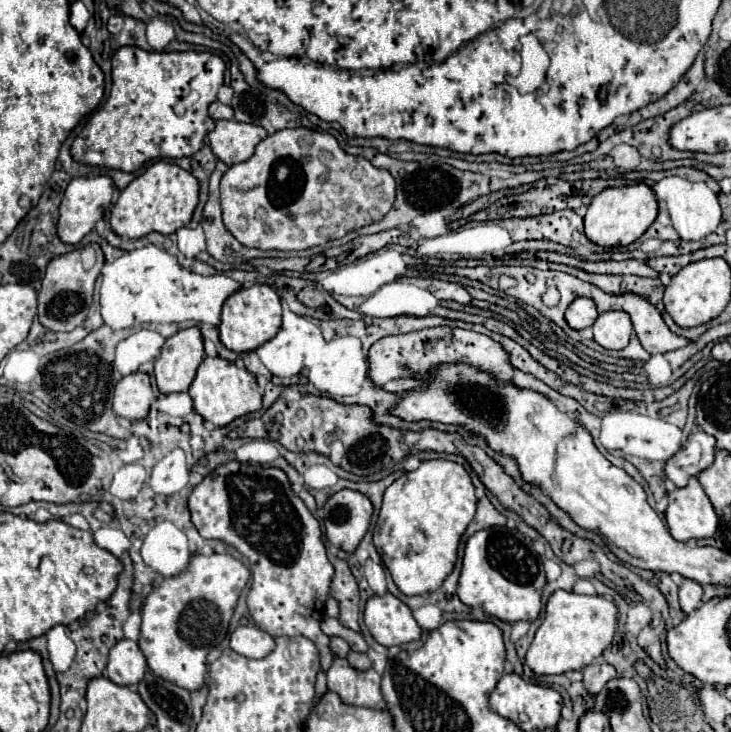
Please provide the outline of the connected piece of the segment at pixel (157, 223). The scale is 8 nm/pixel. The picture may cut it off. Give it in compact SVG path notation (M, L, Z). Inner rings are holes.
M159 160L151 164L141 176L137 176L125 190L121 190L119 200L111 210L109 224L111 230L123 238L139 240L151 232L167 236L189 224L197 200L199 200L199 182L193 178L193 174L179 168L177 164Z

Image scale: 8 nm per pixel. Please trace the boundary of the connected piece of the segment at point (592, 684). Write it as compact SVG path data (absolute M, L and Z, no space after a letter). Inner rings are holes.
M597 660L597 662L589 664L587 668L583 668L583 686L591 696L595 696L615 676L617 676L617 672L615 672L615 668L611 668L611 664Z

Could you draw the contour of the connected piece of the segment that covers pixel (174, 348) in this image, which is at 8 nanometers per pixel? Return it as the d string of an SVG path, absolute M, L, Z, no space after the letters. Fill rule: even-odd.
M185 328L167 338L161 356L155 360L159 392L185 392L191 386L203 358L203 336L199 328Z

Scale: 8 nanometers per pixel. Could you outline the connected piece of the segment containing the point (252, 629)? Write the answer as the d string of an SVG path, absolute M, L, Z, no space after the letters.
M247 624L235 628L235 632L231 634L231 648L245 658L257 660L267 656L275 648L275 640L255 624Z

